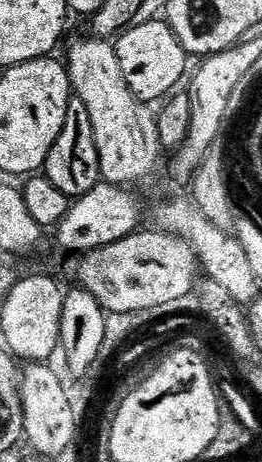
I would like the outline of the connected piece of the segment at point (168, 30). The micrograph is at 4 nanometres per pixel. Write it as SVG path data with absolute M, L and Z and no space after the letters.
M154 20L147 24L139 24L139 28L131 28L126 34L116 39L119 68L123 68L123 76L131 92L139 101L153 104L153 101L169 96L171 88L179 82L183 74L186 53L175 32L165 20Z

